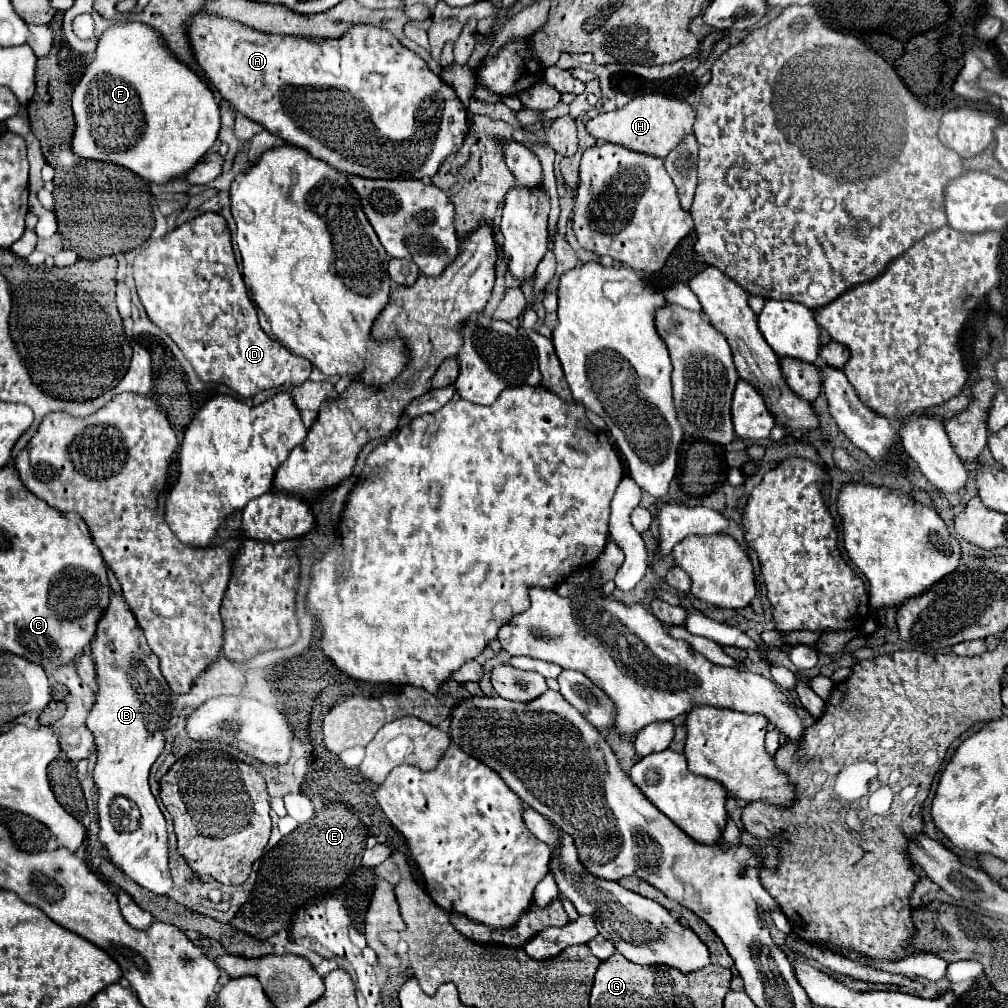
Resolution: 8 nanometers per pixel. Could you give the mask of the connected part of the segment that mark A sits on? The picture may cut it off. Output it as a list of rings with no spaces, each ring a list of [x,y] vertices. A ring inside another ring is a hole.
[[[197,15],[191,19],[189,27],[189,41],[195,51],[195,57],[199,65],[203,67],[205,75],[217,85],[219,93],[227,103],[243,113],[245,117],[261,123],[269,133],[281,137],[289,145],[297,145],[307,149],[313,157],[325,159],[331,167],[339,169],[345,175],[357,175],[357,177],[367,177],[367,179],[425,179],[433,177],[439,171],[439,165],[453,153],[457,153],[463,145],[463,139],[467,135],[467,109],[455,95],[455,91],[439,77],[435,75],[423,59],[419,59],[413,51],[401,47],[393,35],[387,31],[375,27],[375,25],[357,25],[353,27],[347,35],[341,39],[305,39],[305,37],[289,37],[289,35],[265,35],[259,31],[251,31],[251,27],[245,27],[241,23],[233,23],[229,19],[217,17],[217,15]]]

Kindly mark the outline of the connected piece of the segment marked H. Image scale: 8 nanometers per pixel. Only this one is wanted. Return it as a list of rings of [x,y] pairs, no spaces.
[[[641,95],[617,111],[593,117],[587,123],[587,131],[597,141],[623,145],[629,147],[631,151],[649,153],[653,157],[665,159],[665,155],[669,155],[669,151],[673,151],[673,147],[677,147],[681,139],[685,139],[685,135],[693,133],[693,121],[695,109],[687,101],[669,99],[663,95]]]

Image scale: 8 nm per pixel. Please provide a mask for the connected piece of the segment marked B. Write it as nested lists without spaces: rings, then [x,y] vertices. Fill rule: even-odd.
[[[111,593],[109,605],[101,613],[97,623],[97,633],[91,643],[91,653],[95,657],[97,671],[97,691],[95,703],[87,717],[87,729],[95,737],[97,747],[97,765],[93,769],[93,781],[99,793],[97,801],[97,817],[99,817],[99,841],[109,851],[111,863],[117,865],[127,877],[131,877],[137,885],[149,889],[151,893],[169,893],[173,887],[169,875],[169,841],[167,841],[167,821],[159,811],[159,805],[149,787],[149,769],[165,747],[163,729],[169,725],[173,717],[171,707],[171,691],[165,683],[165,677],[159,671],[157,655],[153,655],[151,647],[145,643],[145,635],[141,627],[137,627],[137,619],[123,595]]]

